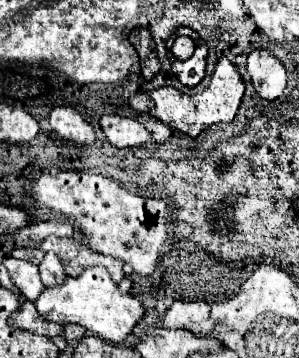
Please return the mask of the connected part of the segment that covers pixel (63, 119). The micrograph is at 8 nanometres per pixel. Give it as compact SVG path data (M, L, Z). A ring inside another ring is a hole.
M56 106L50 112L48 120L50 120L52 130L58 132L66 140L72 140L76 144L92 144L94 142L92 126L74 108Z

